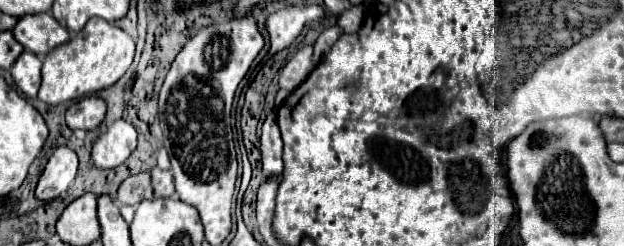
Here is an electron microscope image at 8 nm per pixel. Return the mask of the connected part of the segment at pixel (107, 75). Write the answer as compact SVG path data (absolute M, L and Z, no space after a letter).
M90 19L80 33L74 33L66 45L52 49L42 67L42 85L38 99L48 105L60 105L114 85L134 59L134 41L116 25L104 19Z

